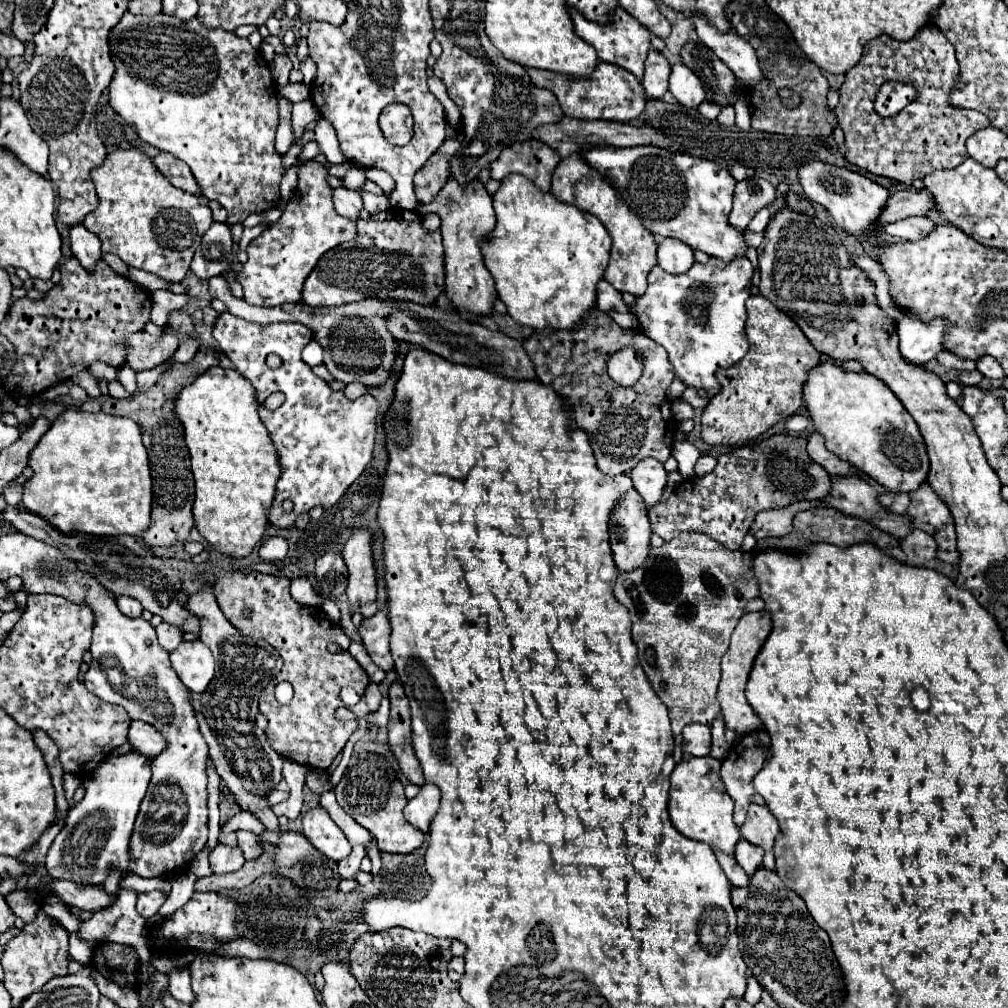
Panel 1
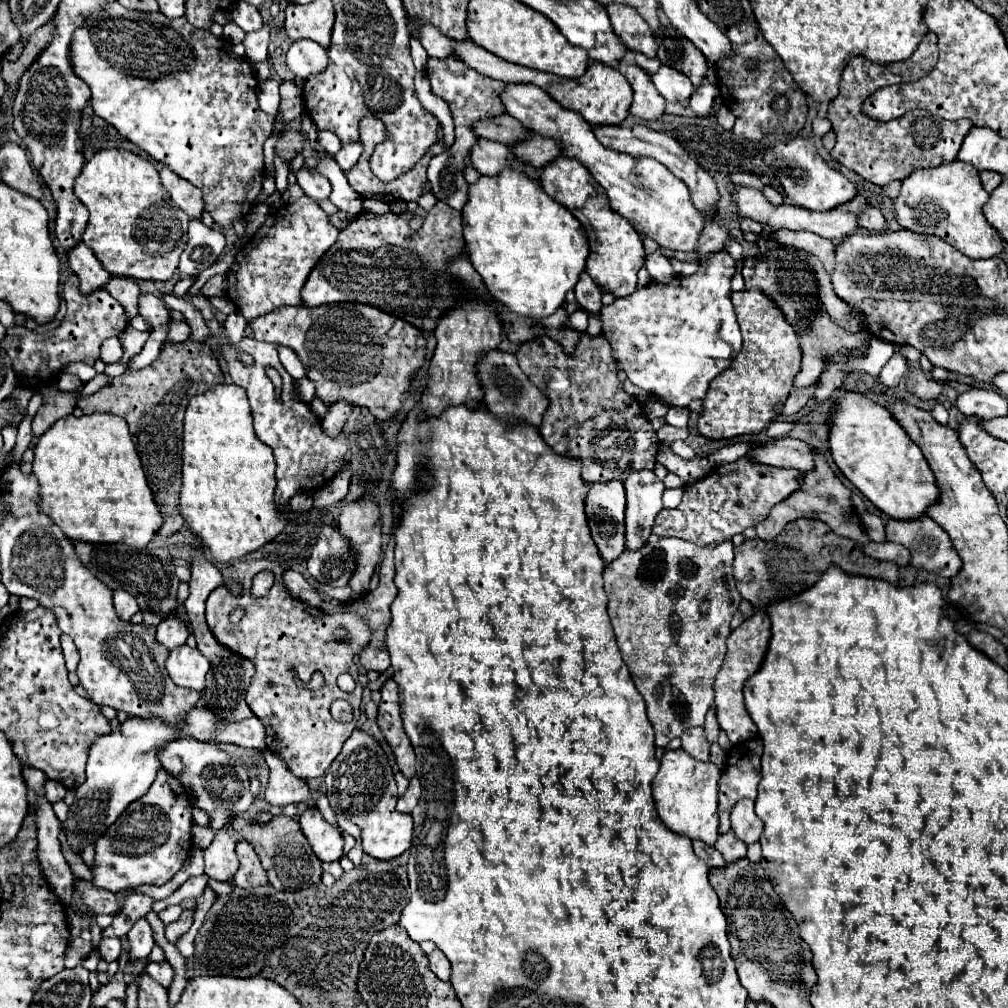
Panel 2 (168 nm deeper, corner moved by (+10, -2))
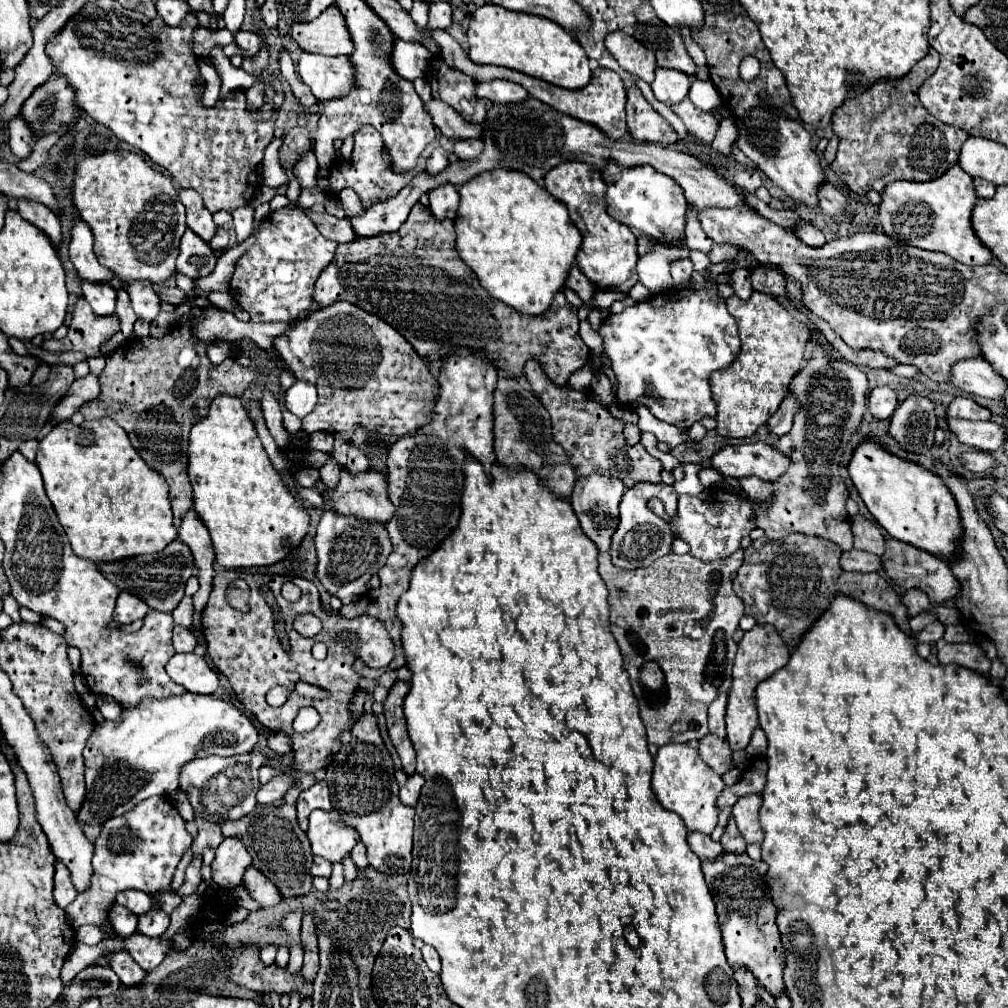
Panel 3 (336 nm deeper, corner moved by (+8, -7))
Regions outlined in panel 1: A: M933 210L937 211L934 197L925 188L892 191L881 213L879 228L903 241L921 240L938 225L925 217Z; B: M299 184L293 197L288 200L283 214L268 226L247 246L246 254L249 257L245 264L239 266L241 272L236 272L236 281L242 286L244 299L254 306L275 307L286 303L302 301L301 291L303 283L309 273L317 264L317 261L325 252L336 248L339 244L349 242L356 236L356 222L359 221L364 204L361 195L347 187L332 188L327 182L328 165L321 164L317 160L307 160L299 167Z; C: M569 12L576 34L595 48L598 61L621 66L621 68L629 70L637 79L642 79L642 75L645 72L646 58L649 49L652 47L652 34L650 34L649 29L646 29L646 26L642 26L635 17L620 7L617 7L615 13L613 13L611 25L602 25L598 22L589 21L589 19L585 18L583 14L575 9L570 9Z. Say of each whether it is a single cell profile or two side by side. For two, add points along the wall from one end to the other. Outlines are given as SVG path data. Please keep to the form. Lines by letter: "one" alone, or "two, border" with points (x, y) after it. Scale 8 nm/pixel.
A: two, border (924, 216), (915, 215), (899, 219), (887, 223), (883, 228)
B: two, border (334, 189), (331, 192), (334, 209), (340, 215), (355, 222)
C: one

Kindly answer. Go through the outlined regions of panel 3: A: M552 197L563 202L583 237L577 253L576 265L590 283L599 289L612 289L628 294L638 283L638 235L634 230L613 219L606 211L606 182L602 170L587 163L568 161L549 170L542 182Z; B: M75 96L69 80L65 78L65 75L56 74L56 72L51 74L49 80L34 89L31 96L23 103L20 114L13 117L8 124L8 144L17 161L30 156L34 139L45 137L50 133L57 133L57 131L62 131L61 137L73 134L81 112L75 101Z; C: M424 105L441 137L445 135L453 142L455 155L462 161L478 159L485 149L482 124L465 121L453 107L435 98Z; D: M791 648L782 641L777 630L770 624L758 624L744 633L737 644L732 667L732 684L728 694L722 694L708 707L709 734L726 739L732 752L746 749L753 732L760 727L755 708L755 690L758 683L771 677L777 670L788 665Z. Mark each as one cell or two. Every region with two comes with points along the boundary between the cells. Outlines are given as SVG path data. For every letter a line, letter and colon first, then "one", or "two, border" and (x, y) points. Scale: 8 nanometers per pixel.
A: one
B: two, border (20, 113), (20, 117), (35, 138)
C: two, border (481, 140), (473, 137), (452, 141)
D: two, border (726, 694), (724, 714), (726, 738)

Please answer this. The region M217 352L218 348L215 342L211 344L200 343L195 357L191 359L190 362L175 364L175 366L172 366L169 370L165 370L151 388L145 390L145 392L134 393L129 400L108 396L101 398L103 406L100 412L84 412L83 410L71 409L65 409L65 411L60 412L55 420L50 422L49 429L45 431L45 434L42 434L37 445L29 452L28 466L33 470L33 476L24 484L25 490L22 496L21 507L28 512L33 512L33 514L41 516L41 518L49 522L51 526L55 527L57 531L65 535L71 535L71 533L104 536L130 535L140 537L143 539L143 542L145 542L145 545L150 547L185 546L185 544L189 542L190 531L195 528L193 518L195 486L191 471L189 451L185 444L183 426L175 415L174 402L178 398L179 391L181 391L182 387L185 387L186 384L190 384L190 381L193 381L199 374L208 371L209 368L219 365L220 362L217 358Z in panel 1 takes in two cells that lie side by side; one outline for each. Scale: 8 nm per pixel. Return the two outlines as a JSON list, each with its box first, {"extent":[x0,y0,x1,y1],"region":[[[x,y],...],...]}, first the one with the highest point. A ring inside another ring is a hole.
[{"extent":[101,343,219,547],"region":[[[200,343],[195,357],[187,363],[175,364],[165,370],[151,388],[145,392],[134,393],[129,400],[115,397],[101,398],[102,411],[109,415],[118,415],[134,420],[141,429],[142,440],[148,453],[148,462],[152,477],[152,507],[150,526],[142,533],[141,539],[150,547],[183,547],[190,539],[190,531],[195,528],[193,504],[195,486],[189,451],[185,444],[182,423],[174,411],[174,402],[179,391],[190,384],[196,376],[219,365],[217,344]]]},{"extent":[21,409,152,537],"region":[[[65,409],[42,434],[28,455],[32,478],[24,484],[21,507],[45,519],[65,535],[84,533],[142,537],[151,523],[152,477],[141,429],[131,418],[105,412]]]}]

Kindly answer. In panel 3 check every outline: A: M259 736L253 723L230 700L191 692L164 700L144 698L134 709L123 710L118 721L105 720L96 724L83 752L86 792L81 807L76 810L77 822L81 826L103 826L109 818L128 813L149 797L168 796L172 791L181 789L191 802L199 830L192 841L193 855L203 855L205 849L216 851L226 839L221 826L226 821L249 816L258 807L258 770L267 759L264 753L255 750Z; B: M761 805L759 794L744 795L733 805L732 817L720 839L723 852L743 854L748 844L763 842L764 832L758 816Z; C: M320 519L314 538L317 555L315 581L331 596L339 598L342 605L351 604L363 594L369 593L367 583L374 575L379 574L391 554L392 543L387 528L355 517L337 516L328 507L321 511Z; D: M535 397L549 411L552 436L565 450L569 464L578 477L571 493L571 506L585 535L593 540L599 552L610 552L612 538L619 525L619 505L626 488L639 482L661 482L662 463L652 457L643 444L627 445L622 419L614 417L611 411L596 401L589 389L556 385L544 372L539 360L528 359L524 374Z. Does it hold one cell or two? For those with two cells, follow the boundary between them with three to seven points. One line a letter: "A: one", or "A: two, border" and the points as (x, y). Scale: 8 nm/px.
A: two, border (254, 750), (240, 755), (208, 754), (194, 757), (179, 769), (178, 788)
B: two, border (732, 815), (738, 832), (747, 844)
C: one
D: two, border (578, 478), (594, 473), (615, 476), (625, 488)

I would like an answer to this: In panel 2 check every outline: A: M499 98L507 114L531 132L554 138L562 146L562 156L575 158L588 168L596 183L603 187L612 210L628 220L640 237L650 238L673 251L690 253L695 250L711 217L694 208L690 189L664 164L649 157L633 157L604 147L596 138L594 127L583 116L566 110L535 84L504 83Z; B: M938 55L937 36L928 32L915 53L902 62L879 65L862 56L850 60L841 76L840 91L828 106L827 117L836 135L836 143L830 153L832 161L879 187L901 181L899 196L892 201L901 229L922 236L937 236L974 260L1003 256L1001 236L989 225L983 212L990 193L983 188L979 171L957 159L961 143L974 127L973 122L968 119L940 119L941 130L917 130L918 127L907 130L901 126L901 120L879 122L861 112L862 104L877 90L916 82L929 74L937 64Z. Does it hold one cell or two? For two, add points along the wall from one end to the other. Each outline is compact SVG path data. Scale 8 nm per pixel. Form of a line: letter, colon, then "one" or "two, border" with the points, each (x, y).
A: one
B: two, border (956, 159), (933, 167), (913, 170), (901, 181)

